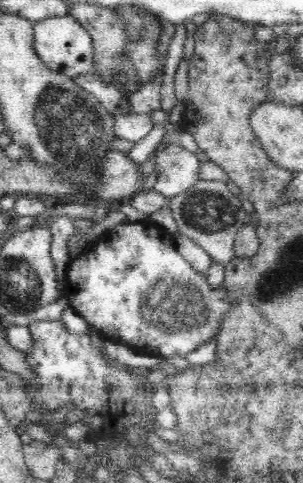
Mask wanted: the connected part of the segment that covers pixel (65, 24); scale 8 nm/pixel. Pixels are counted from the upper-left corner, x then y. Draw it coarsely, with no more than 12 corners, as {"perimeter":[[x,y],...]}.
{"perimeter":[[72,16],[34,23],[35,52],[73,79],[94,71],[91,35]]}

